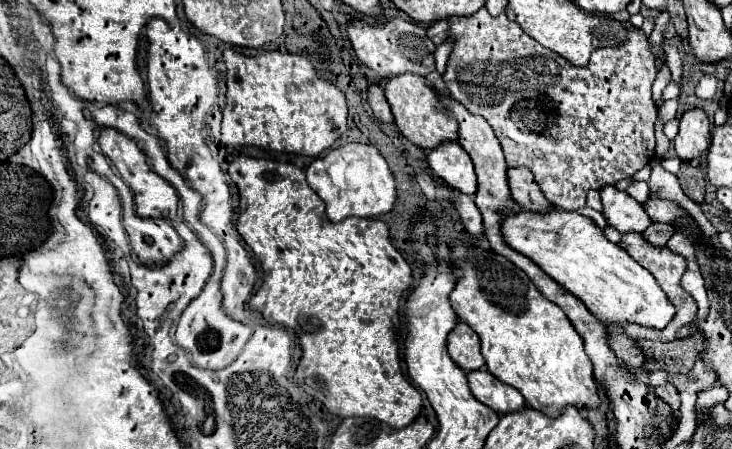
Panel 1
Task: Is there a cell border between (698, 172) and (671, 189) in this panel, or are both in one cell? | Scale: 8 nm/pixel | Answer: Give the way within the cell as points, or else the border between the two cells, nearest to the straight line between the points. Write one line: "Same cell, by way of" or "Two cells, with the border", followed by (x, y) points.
Two cells, with the border (677, 175), (685, 195), (700, 205)

